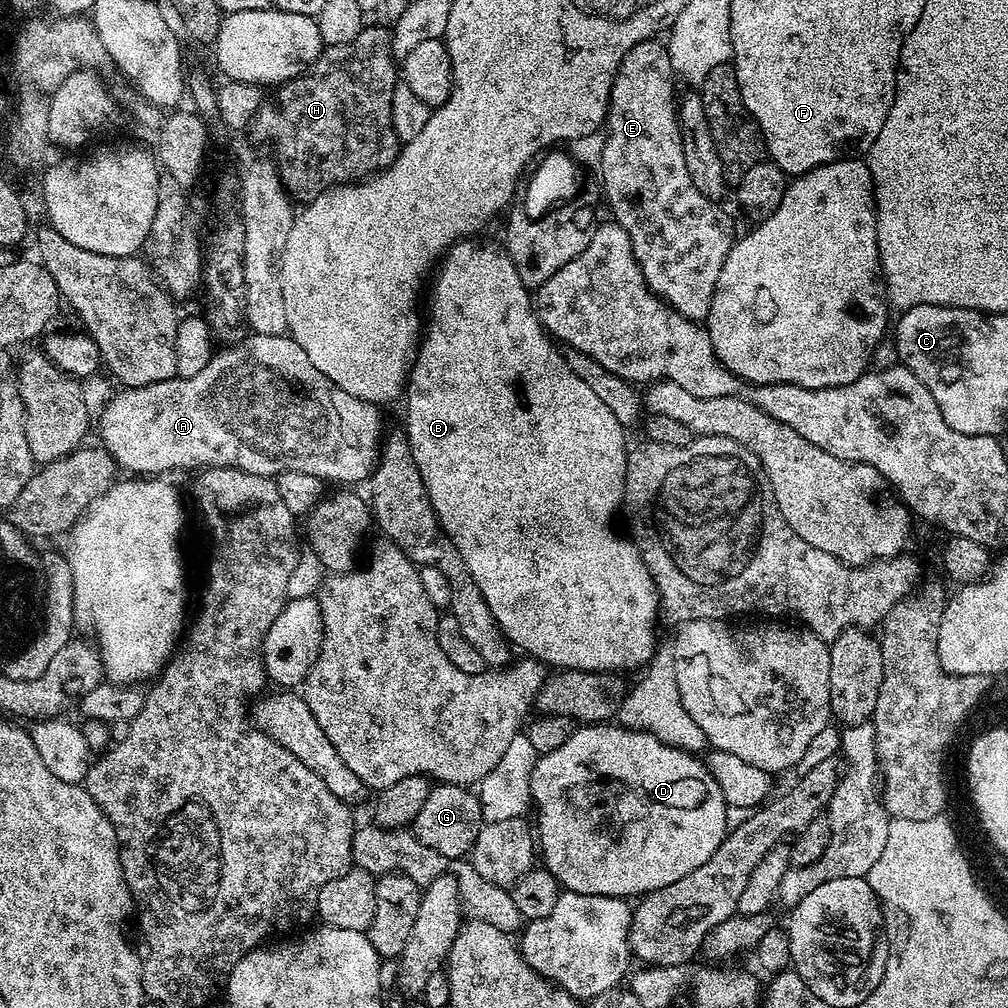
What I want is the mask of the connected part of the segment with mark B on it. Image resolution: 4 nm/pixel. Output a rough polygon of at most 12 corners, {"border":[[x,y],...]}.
{"border":[[501,245],[444,253],[403,425],[498,626],[643,669],[626,428]]}

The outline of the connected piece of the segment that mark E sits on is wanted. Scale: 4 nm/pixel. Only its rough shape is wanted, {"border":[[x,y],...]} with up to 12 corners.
{"border":[[672,53],[624,55],[598,171],[650,291],[704,322],[732,220],[686,170]]}

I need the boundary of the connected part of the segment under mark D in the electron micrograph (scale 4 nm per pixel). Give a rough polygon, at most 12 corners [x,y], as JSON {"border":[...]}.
{"border":[[577,727],[530,778],[561,889],[640,898],[730,831],[699,755]]}

